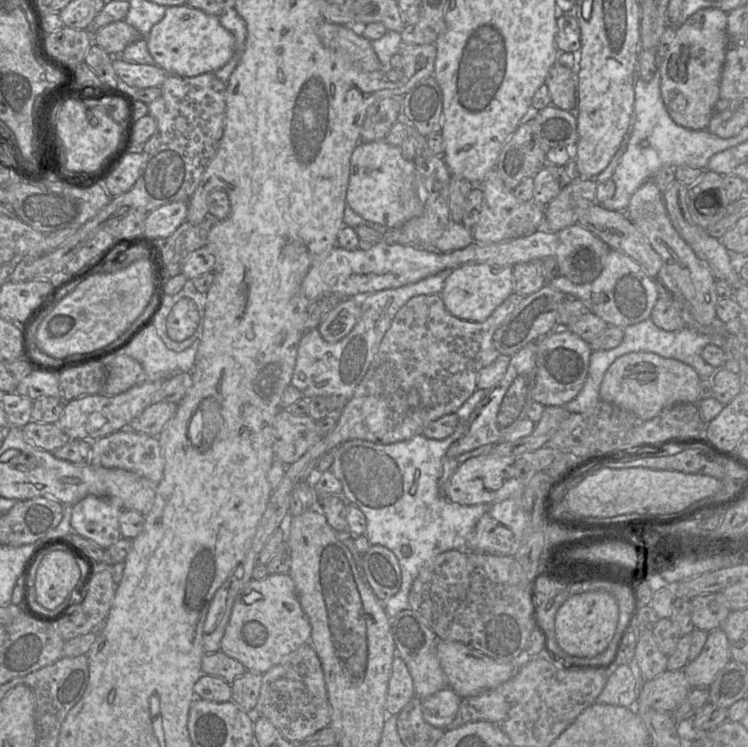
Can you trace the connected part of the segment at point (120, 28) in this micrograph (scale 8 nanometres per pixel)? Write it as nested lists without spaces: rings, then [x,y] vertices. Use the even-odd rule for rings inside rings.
[[[125,20],[111,22],[93,34],[93,43],[113,57],[140,38],[139,31]]]

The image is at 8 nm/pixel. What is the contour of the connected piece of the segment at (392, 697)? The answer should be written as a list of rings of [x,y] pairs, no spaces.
[[[395,654],[385,702],[386,713],[399,714],[414,697],[414,682],[410,671],[401,656]]]

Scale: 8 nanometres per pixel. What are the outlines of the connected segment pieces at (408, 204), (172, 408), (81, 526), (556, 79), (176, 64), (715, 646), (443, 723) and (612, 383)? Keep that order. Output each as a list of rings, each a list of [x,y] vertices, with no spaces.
[[[386,140],[375,142],[360,142],[350,160],[350,176],[346,194],[346,203],[351,209],[365,220],[391,229],[401,226],[414,215],[421,212],[427,200],[427,190],[423,177],[416,169],[414,161],[403,157],[400,146],[394,146]]]
[[[167,401],[151,404],[131,421],[128,428],[135,432],[157,437],[176,413],[177,407],[178,404]]]
[[[89,495],[72,506],[71,531],[106,550],[122,536],[120,500]]]
[[[559,62],[550,69],[546,82],[552,105],[575,113],[577,106],[576,75],[574,71]]]
[[[187,4],[166,7],[163,19],[152,27],[147,39],[149,53],[166,73],[178,77],[196,77],[217,71],[231,59],[234,38],[220,24],[218,16]]]
[[[718,628],[708,633],[701,653],[683,671],[692,688],[709,687],[731,660],[729,640],[723,629]]]
[[[446,687],[423,700],[422,715],[430,725],[446,730],[457,715],[462,698]]]
[[[632,352],[617,358],[606,371],[600,386],[600,400],[618,406],[644,420],[657,416],[664,408],[680,403],[697,404],[700,400],[701,379],[689,365],[663,358],[650,352]]]

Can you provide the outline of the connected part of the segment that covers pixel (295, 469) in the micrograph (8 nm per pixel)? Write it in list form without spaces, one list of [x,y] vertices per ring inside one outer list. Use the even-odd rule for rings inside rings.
[[[513,293],[484,322],[465,321],[453,316],[446,309],[441,294],[412,297],[399,309],[386,331],[369,369],[355,388],[352,397],[338,413],[336,426],[314,444],[298,461],[286,467],[280,485],[273,490],[270,496],[251,547],[243,562],[215,593],[204,625],[203,645],[205,654],[220,650],[221,640],[230,620],[234,602],[238,594],[252,579],[259,553],[272,534],[278,528],[280,529],[280,525],[285,523],[286,520],[290,521],[289,507],[292,490],[298,483],[307,481],[312,470],[316,468],[317,461],[326,452],[334,450],[337,446],[349,440],[359,439],[378,444],[391,444],[408,440],[416,435],[423,435],[424,430],[431,422],[444,415],[456,413],[477,389],[477,377],[480,370],[490,365],[500,356],[493,345],[493,335],[524,298],[525,296]],[[411,389],[416,389],[420,395],[420,402],[416,407],[412,407],[408,403],[408,393]]]

